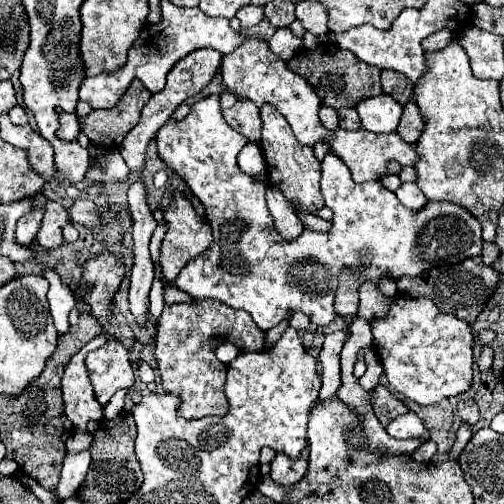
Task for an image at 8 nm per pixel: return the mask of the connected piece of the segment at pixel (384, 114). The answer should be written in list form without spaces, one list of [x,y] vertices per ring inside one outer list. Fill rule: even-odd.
[[[386,93],[360,101],[356,105],[356,111],[360,115],[362,129],[372,131],[372,133],[396,131],[402,117],[402,107]]]

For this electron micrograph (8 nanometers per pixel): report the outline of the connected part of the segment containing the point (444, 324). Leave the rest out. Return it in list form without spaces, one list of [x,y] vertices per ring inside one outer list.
[[[398,293],[386,319],[372,325],[374,351],[378,353],[392,389],[420,405],[432,405],[464,393],[472,385],[472,343],[468,323],[440,313],[430,299],[414,299]]]

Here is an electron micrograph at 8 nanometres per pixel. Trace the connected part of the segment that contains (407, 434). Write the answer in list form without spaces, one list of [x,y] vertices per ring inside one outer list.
[[[414,411],[398,415],[388,423],[388,433],[396,439],[410,439],[410,437],[428,437],[428,431],[424,429],[422,421]]]

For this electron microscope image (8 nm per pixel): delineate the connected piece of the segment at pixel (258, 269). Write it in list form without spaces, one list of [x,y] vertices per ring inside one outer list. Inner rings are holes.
[[[210,95],[200,99],[190,107],[190,115],[182,121],[168,121],[156,135],[160,157],[168,167],[172,167],[190,187],[190,191],[202,201],[206,207],[206,219],[210,221],[214,241],[210,249],[202,255],[192,259],[172,281],[172,287],[188,293],[194,299],[218,299],[228,307],[244,309],[250,313],[254,323],[268,331],[276,327],[280,321],[288,319],[290,313],[302,311],[310,317],[310,321],[318,327],[326,327],[338,315],[334,309],[334,295],[340,285],[340,271],[342,269],[358,269],[362,281],[378,283],[382,277],[390,277],[398,281],[400,277],[418,277],[432,267],[460,263],[468,257],[482,253],[482,233],[480,223],[474,215],[456,203],[450,201],[428,201],[422,209],[412,211],[406,209],[398,197],[386,189],[380,181],[370,183],[354,183],[346,165],[328,153],[322,161],[322,181],[320,191],[324,197],[324,205],[334,211],[332,227],[328,233],[318,233],[304,229],[296,239],[286,241],[274,227],[274,219],[266,207],[264,199],[264,183],[256,181],[254,177],[240,171],[236,163],[236,155],[248,143],[238,131],[230,129],[222,117],[220,109],[220,95]]]

